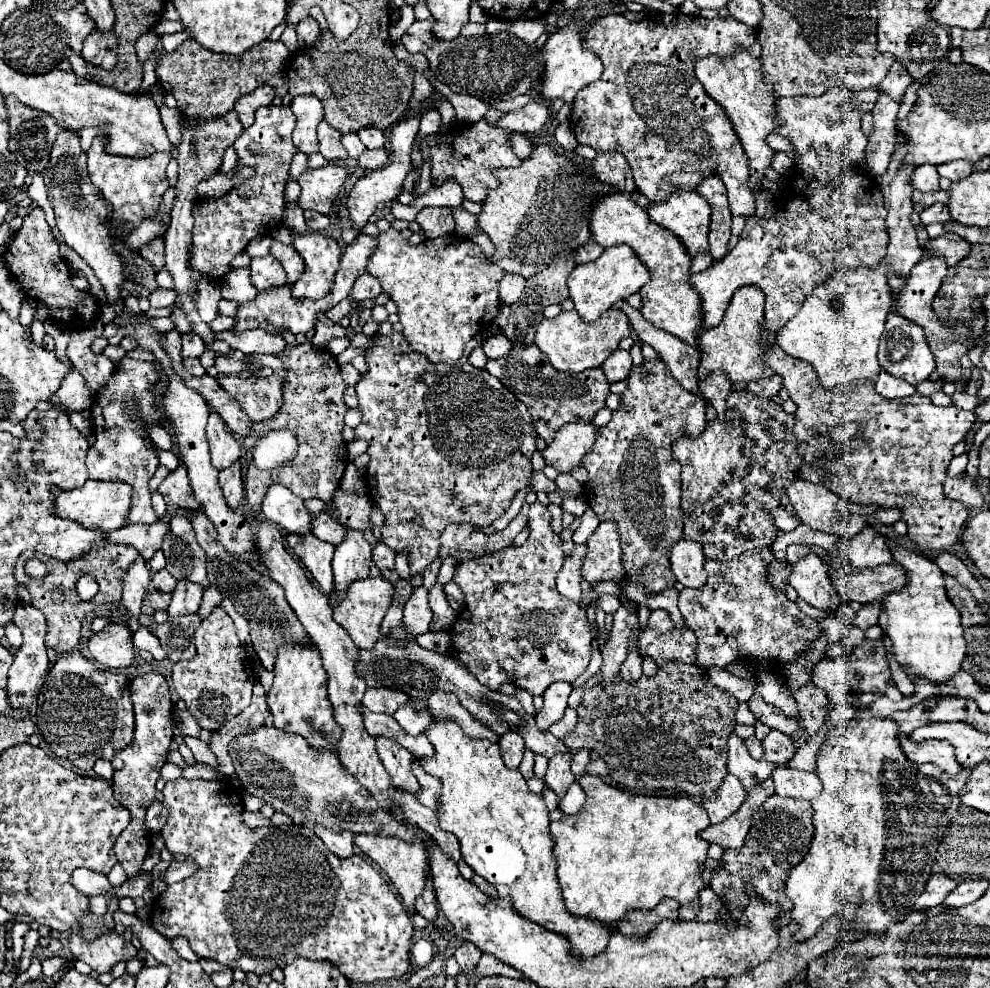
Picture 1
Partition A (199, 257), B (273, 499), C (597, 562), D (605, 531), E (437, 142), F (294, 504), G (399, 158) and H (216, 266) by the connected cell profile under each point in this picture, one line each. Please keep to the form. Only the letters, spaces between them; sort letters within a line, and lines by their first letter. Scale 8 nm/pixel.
A H
B F
C D
E
G

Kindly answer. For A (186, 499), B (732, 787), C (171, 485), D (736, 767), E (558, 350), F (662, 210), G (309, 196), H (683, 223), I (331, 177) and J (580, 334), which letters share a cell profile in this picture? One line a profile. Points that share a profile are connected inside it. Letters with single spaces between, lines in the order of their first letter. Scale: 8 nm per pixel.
A C
B
D
E J
F H
G I

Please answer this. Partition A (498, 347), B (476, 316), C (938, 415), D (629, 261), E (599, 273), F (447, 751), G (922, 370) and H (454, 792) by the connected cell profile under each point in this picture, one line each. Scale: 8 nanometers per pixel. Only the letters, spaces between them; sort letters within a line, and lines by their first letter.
A
B
C
D E
F H
G

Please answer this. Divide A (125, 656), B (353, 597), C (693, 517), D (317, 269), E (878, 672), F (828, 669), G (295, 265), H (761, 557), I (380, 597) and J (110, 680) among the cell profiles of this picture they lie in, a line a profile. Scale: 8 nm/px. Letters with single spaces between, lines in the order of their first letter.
A
B I
C
D
E F
G
H
J

